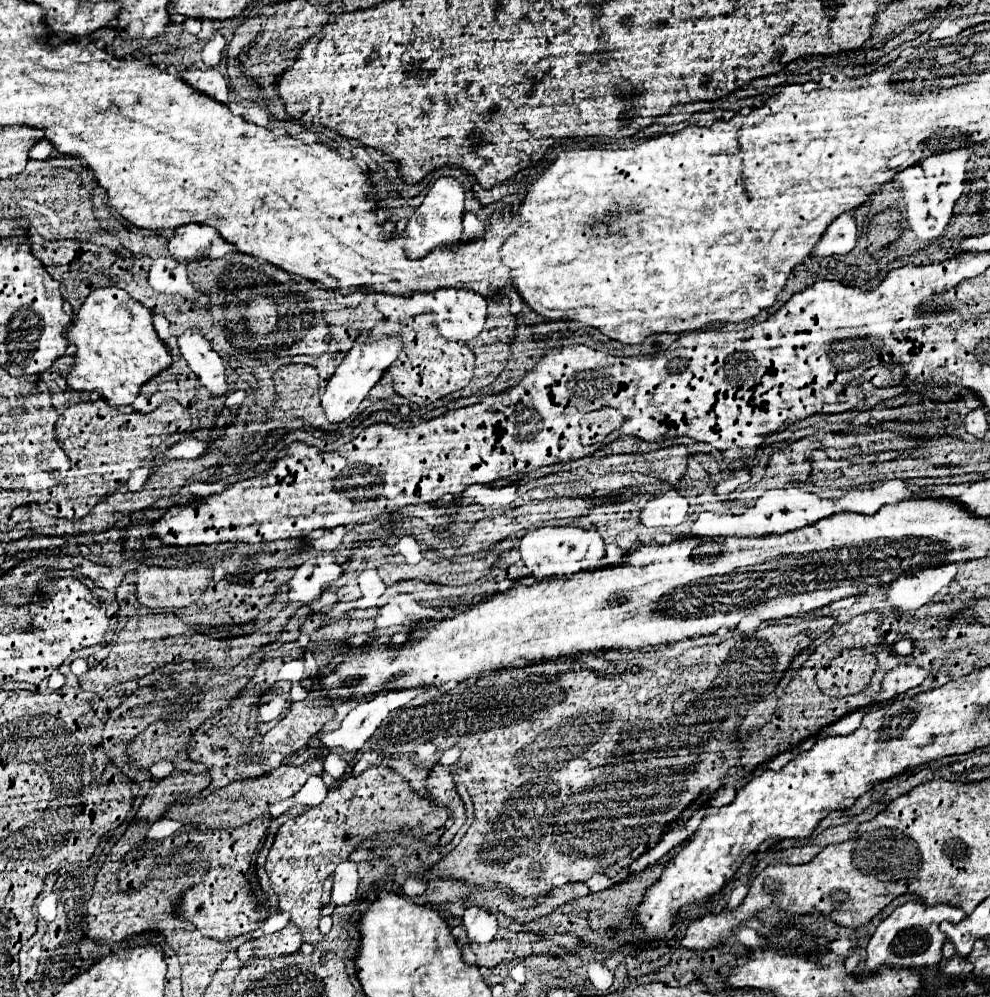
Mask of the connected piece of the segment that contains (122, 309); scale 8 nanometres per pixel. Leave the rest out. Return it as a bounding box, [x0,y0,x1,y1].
[64,286,172,406]

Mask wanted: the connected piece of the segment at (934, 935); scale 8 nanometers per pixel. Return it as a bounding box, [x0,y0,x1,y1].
[866,902,966,972]

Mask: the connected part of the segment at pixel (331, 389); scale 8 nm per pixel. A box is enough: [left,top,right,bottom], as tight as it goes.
[322,334,402,422]

